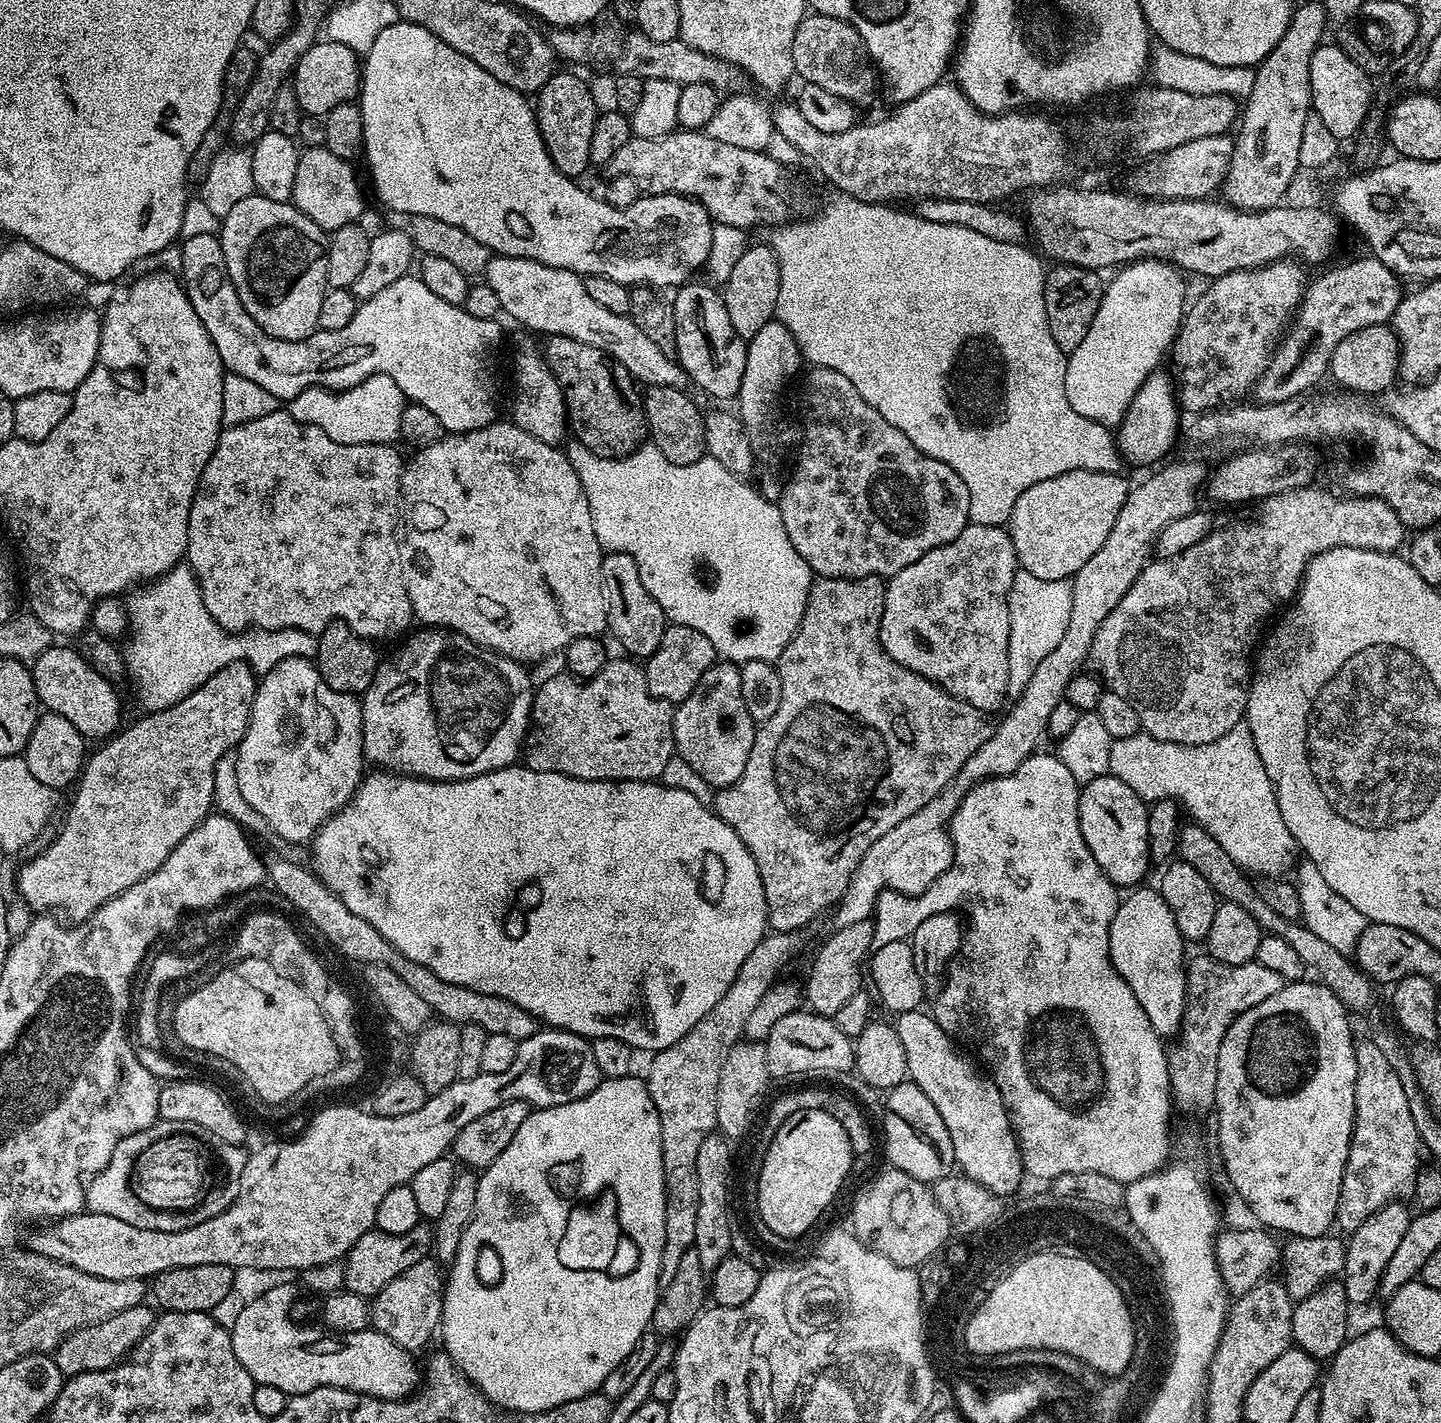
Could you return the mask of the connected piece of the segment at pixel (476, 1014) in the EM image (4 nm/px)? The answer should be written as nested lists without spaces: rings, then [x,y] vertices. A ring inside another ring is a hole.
[[[273,855],[266,864],[266,876],[272,884],[345,956],[348,960],[353,960],[356,964],[364,964],[363,966],[371,966],[374,964],[383,964],[390,970],[394,970],[410,990],[420,995],[421,999],[426,1001],[432,1012],[439,1018],[458,1025],[476,1025],[482,1026],[484,1030],[490,1033],[503,1033],[514,1038],[516,1041],[522,1041],[530,1038],[534,1033],[540,1030],[540,1023],[535,1016],[529,1014],[528,1011],[522,1010],[520,1006],[514,1003],[498,998],[497,995],[482,994],[481,991],[470,990],[469,987],[456,986],[453,983],[446,982],[442,978],[438,978],[432,970],[428,970],[421,963],[408,959],[401,951],[394,946],[390,946],[390,942],[386,942],[386,938],[382,938],[382,934],[378,934],[378,930],[374,930],[374,926],[370,926],[370,922],[366,922],[364,918],[358,918],[358,914],[354,914],[350,910],[346,910],[346,906],[338,899],[328,887],[317,879],[314,872],[307,867],[299,868],[295,864],[295,859],[285,858]]]

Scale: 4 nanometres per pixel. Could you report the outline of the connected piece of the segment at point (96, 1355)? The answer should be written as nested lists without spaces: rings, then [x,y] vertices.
[[[147,1303],[130,1306],[130,1310],[122,1310],[102,1322],[88,1324],[84,1328],[71,1332],[56,1347],[54,1353],[54,1359],[60,1373],[67,1378],[93,1372],[94,1370],[106,1370],[120,1363],[132,1351],[132,1347],[135,1344],[142,1342],[142,1338],[148,1333],[153,1322],[155,1322],[157,1313],[151,1307],[148,1309],[148,1307]]]

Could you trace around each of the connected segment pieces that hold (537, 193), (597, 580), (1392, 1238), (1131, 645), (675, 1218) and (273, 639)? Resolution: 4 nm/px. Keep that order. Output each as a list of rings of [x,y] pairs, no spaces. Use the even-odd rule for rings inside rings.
[[[397,22],[394,26],[386,26],[386,30],[382,30],[382,34],[378,34],[378,38],[374,38],[374,46],[370,46],[370,50],[362,60],[358,103],[364,127],[362,156],[363,159],[368,159],[368,168],[372,171],[372,184],[376,187],[376,196],[386,207],[393,208],[396,212],[405,212],[405,217],[429,216],[438,218],[442,222],[450,222],[450,226],[458,226],[462,230],[466,230],[466,234],[478,238],[478,242],[482,242],[482,246],[486,246],[489,253],[498,256],[533,259],[534,262],[544,263],[546,266],[576,272],[582,278],[601,276],[629,286],[647,285],[649,288],[672,290],[677,286],[689,283],[695,277],[692,275],[699,268],[701,271],[708,263],[714,221],[712,215],[698,201],[678,194],[662,194],[661,196],[644,194],[630,206],[615,208],[599,195],[591,196],[586,189],[576,185],[579,183],[573,177],[562,174],[562,170],[558,170],[558,166],[554,166],[554,162],[542,142],[542,134],[538,130],[536,121],[536,109],[530,103],[529,97],[525,93],[498,82],[498,78],[494,78],[494,74],[482,70],[482,66],[478,66],[478,62],[474,62],[466,54],[458,54],[458,50],[454,50],[454,46],[446,46],[446,42],[442,42],[442,38],[430,34],[430,30],[426,30],[422,26]]]
[[[493,422],[469,432],[445,434],[438,442],[419,449],[415,453],[416,457],[405,463],[400,479],[400,494],[406,509],[406,524],[408,520],[406,548],[412,551],[412,565],[409,563],[406,568],[406,583],[412,615],[421,625],[449,628],[470,638],[475,644],[481,644],[483,648],[531,666],[550,654],[563,652],[565,646],[574,642],[574,638],[600,636],[607,629],[608,603],[604,597],[602,578],[605,553],[596,537],[596,521],[590,518],[590,506],[586,502],[582,482],[578,482],[578,474],[574,474],[574,466],[570,466],[567,451],[534,438],[534,434],[526,434],[526,430],[516,424],[500,423]]]
[[[1404,1202],[1387,1204],[1378,1210],[1358,1230],[1354,1230],[1346,1240],[1346,1262],[1342,1273],[1342,1283],[1346,1290],[1349,1305],[1364,1304],[1367,1300],[1377,1299],[1382,1274],[1390,1266],[1390,1258],[1398,1251],[1398,1245],[1410,1226],[1413,1213],[1408,1212],[1409,1205]]]
[[[1316,487],[1292,488],[1289,492],[1268,496],[1265,500],[1259,501],[1257,508],[1260,509],[1256,512],[1256,521],[1253,524],[1228,524],[1225,528],[1217,526],[1212,529],[1211,534],[1202,538],[1202,542],[1198,542],[1198,546],[1190,546],[1190,550],[1182,550],[1182,554],[1178,554],[1174,558],[1165,560],[1156,558],[1145,564],[1144,569],[1138,574],[1134,586],[1130,586],[1130,590],[1126,590],[1126,594],[1118,602],[1118,606],[1114,606],[1114,610],[1110,610],[1110,614],[1106,614],[1102,626],[1098,626],[1098,634],[1094,634],[1092,651],[1088,653],[1087,663],[1092,664],[1091,671],[1100,677],[1107,691],[1118,694],[1118,698],[1126,698],[1126,702],[1130,702],[1130,706],[1134,706],[1134,714],[1138,714],[1141,729],[1153,736],[1154,739],[1162,742],[1178,742],[1179,744],[1205,744],[1214,742],[1214,738],[1222,738],[1222,734],[1226,734],[1226,730],[1234,730],[1234,726],[1245,719],[1248,710],[1248,685],[1254,675],[1254,653],[1257,651],[1258,641],[1269,621],[1299,592],[1300,583],[1304,581],[1304,571],[1313,558],[1335,548],[1357,548],[1371,552],[1395,553],[1399,549],[1396,547],[1400,543],[1402,543],[1401,545],[1405,543],[1404,523],[1400,521],[1398,514],[1394,514],[1394,510],[1390,510],[1390,506],[1386,506],[1386,502],[1373,496],[1351,494],[1335,496],[1334,493],[1327,492],[1324,488]]]
[[[769,931],[764,935],[762,942],[754,946],[750,958],[742,962],[742,970],[738,970],[734,982],[714,1005],[714,1010],[710,1010],[710,1014],[706,1014],[706,1018],[702,1018],[690,1034],[678,1038],[674,1046],[666,1046],[666,1050],[655,1053],[649,1059],[652,1061],[648,1064],[646,1083],[662,1122],[662,1158],[668,1191],[666,1246],[660,1267],[661,1289],[670,1286],[682,1254],[694,1246],[694,1226],[698,1222],[698,1146],[702,1146],[702,1142],[717,1131],[718,1078],[724,1056],[729,1047],[744,1036],[746,1022],[754,1006],[762,1002],[762,994],[777,983],[784,963],[799,950],[800,936],[799,931]]]
[[[188,566],[171,568],[165,576],[159,576],[157,580],[145,583],[137,587],[127,597],[128,627],[126,629],[126,641],[122,648],[124,667],[127,679],[132,679],[136,687],[136,696],[140,704],[148,712],[157,712],[163,708],[174,706],[182,702],[206,678],[214,678],[222,666],[230,666],[230,662],[244,660],[257,674],[263,674],[274,670],[278,662],[282,662],[287,656],[297,656],[312,660],[318,650],[318,639],[311,632],[303,632],[297,628],[279,628],[278,630],[266,630],[265,628],[253,628],[239,634],[226,631],[218,622],[210,616],[210,610],[206,610],[206,602],[202,602],[200,583],[196,580],[196,573]]]

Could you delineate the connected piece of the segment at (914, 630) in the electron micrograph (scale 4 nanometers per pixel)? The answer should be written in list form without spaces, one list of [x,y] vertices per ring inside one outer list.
[[[969,522],[954,542],[922,554],[918,562],[906,566],[906,570],[898,570],[898,574],[887,581],[880,623],[880,641],[886,654],[890,654],[894,662],[906,666],[906,670],[922,674],[962,702],[970,702],[970,706],[978,706],[978,710],[989,714],[999,713],[1005,707],[1004,700],[1009,699],[1008,595],[1017,571],[1016,554],[1009,533],[995,524]]]

